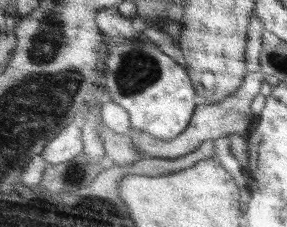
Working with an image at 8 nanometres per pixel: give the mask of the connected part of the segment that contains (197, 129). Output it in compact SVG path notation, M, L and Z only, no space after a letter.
M259 67L258 71L248 73L243 79L242 85L234 95L226 97L226 99L216 102L215 104L200 102L193 111L192 119L184 128L180 135L172 139L156 139L147 133L142 133L130 128L125 133L130 136L135 148L148 158L176 159L193 153L193 151L208 139L216 140L218 137L228 136L230 133L237 133L247 139L251 132L250 123L250 105L255 96L260 94L261 86L265 82L265 73Z

